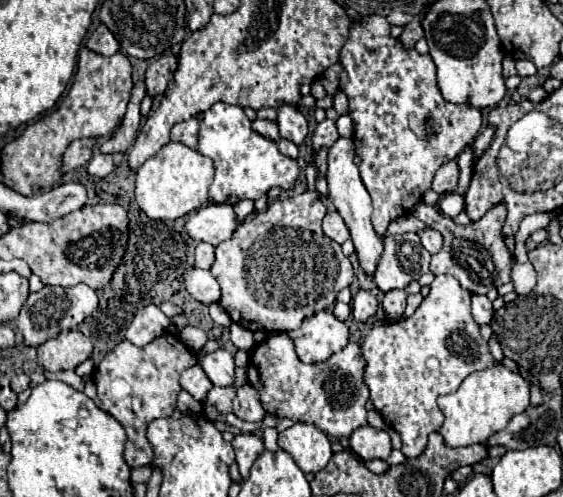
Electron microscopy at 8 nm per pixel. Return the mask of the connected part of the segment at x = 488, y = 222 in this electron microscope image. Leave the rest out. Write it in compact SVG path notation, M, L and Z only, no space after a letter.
M419 202L413 210L413 216L425 222L429 228L435 228L443 236L443 248L439 254L431 258L433 274L451 274L459 280L459 284L471 294L487 294L491 288L497 288L511 280L511 256L503 242L501 226L505 220L505 206L499 204L489 210L479 222L471 222L469 226L455 224L449 216L437 212L437 208Z

